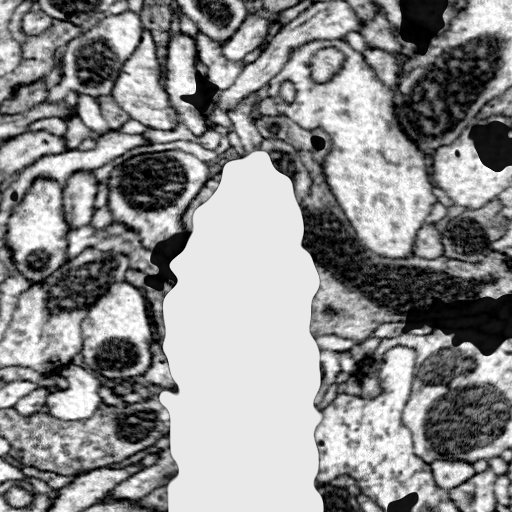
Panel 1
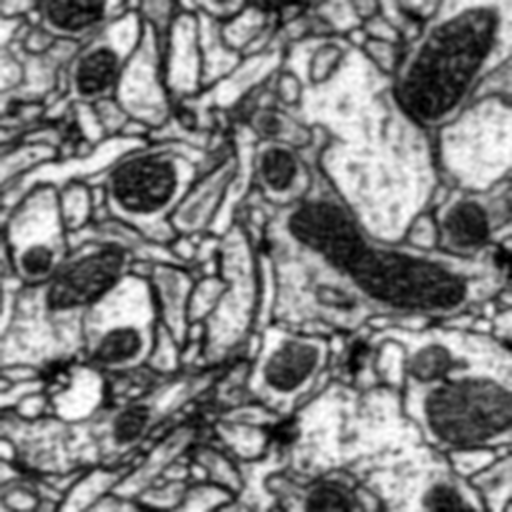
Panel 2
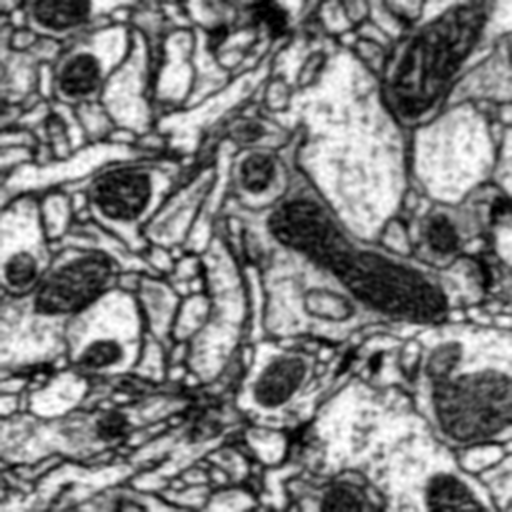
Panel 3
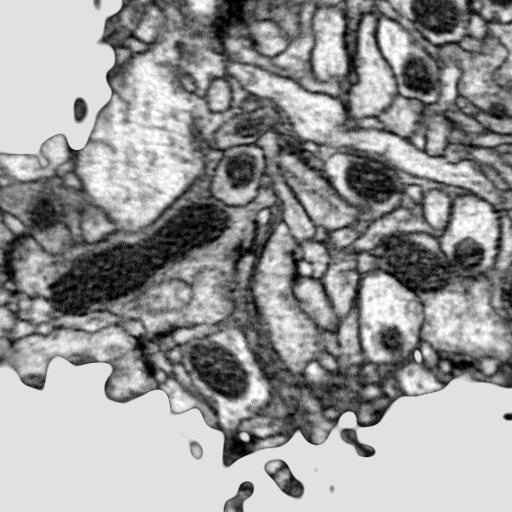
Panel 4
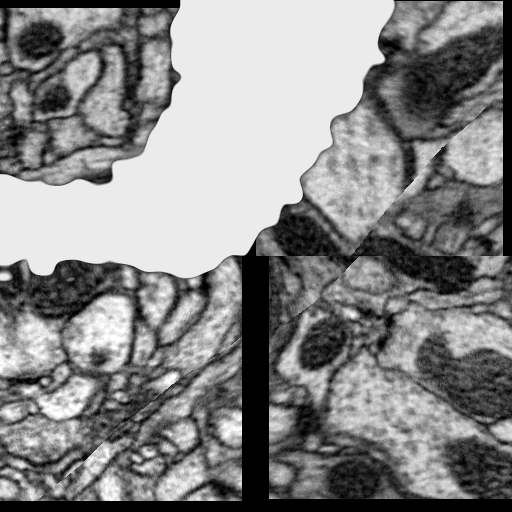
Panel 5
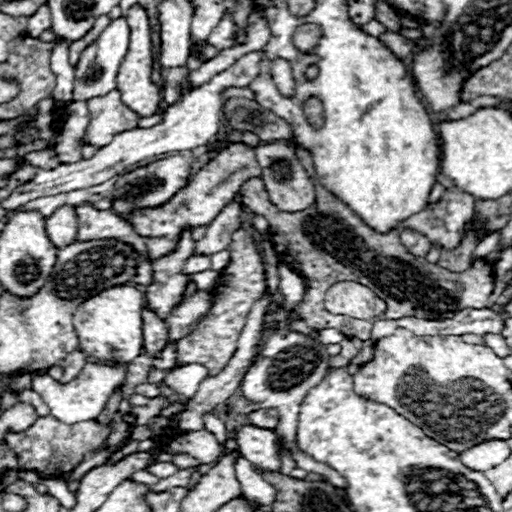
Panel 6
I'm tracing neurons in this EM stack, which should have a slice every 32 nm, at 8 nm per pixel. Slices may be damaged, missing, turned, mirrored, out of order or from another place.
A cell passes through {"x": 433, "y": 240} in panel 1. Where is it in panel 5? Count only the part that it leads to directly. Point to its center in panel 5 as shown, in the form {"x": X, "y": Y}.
{"x": 414, "y": 227}

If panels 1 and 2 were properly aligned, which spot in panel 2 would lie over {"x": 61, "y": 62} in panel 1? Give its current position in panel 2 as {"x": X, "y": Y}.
{"x": 62, "y": 78}

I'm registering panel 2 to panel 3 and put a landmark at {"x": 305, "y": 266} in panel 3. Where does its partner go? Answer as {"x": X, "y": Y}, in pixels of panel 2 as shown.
{"x": 319, "y": 264}

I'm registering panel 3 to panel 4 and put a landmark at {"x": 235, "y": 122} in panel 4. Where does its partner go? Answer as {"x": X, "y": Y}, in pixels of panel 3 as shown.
{"x": 262, "y": 123}

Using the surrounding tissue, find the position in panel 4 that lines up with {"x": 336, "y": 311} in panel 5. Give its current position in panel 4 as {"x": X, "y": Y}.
{"x": 201, "y": 334}

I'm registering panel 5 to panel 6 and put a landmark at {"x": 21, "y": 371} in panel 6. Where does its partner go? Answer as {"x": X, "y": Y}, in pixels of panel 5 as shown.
{"x": 11, "y": 380}

